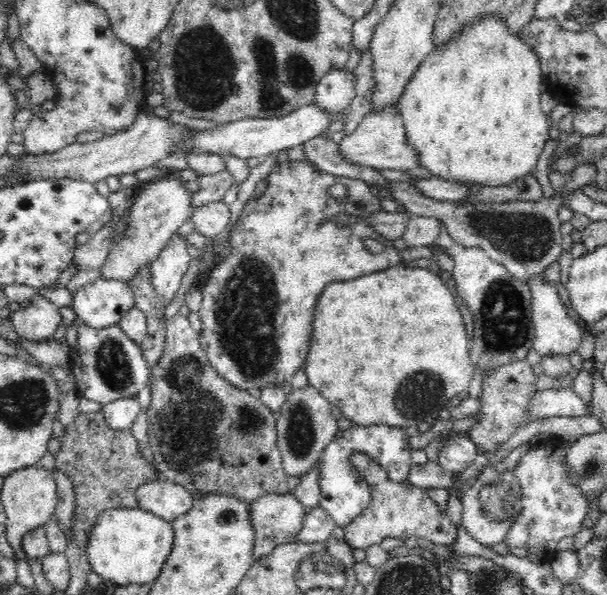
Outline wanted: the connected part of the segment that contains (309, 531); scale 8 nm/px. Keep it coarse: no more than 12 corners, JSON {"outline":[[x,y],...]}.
{"outline":[[320,506],[307,509],[295,543],[327,541],[336,523]]}

